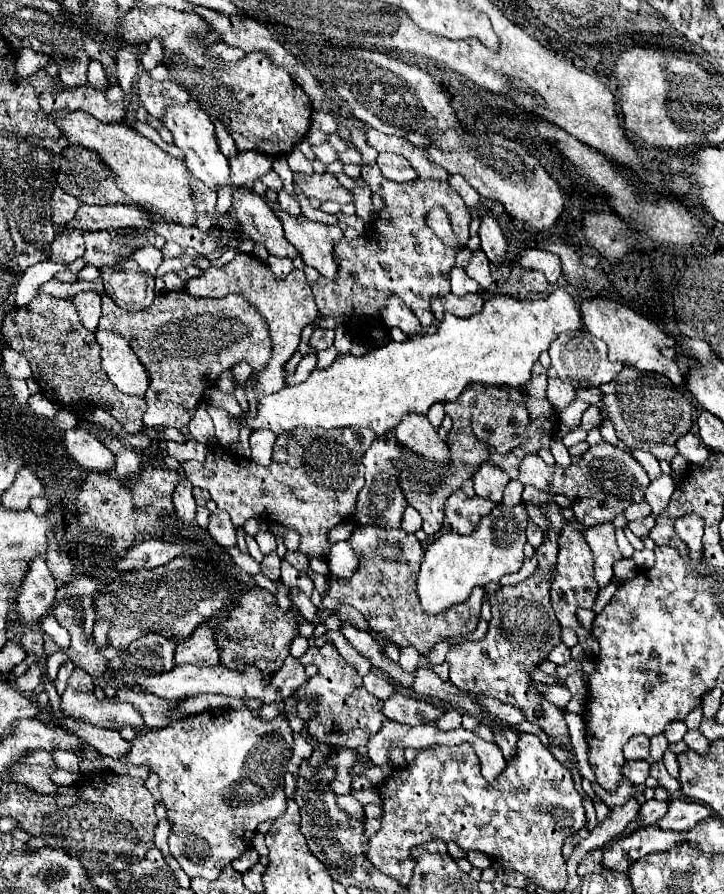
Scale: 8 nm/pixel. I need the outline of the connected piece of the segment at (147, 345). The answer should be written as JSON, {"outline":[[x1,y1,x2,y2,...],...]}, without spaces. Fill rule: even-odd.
{"outline":[[165,291,141,311,125,311,103,295,103,317,99,327,111,329,129,339,133,353,149,373,149,391,145,393,145,427,165,429,183,427,191,421,195,407,203,401,211,383,217,383,223,371,235,363,247,361,255,371,265,369,271,355,271,339,265,319,239,295,223,299,193,299,185,291]]}

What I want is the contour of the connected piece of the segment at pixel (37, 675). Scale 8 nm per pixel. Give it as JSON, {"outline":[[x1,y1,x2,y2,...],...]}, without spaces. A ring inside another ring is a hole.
{"outline":[[33,663,27,669,27,673,23,673,21,677,17,677,17,687,21,689,23,695,31,695,39,683,41,683,41,671,39,671,37,663]]}

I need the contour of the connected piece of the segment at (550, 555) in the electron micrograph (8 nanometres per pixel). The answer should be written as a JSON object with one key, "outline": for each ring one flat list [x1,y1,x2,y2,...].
{"outline":[[551,501,539,507,543,517,549,521,547,541,535,551,539,559,537,571,515,587,501,587,497,593,489,595,493,617,489,621,489,631,479,641,463,641,447,653,449,679,465,691,475,691,477,695,493,697,501,703,511,703,521,707,527,721,537,723,547,735,553,737,557,745,569,745,569,731,565,723,565,713,559,705,547,701,531,679,533,671,539,669,555,645,561,643,561,625,555,621,555,611,549,599,549,587,555,573,555,555,559,553,559,537,567,523,563,509]]}

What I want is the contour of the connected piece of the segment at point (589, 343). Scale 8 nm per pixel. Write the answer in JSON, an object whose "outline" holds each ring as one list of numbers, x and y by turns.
{"outline":[[583,329,561,333,559,339,551,343,549,355,551,355,551,365,557,371,559,379,563,383,573,385,575,389,581,389,581,387,599,387,603,383,609,383,609,379,613,379,613,375,617,375,623,369,621,363,613,363,613,361,607,359,607,347,605,347,605,343,601,339,591,337]]}

